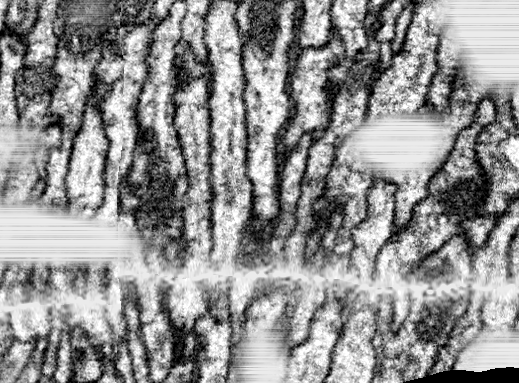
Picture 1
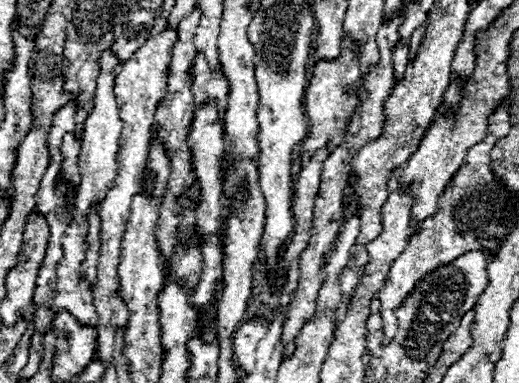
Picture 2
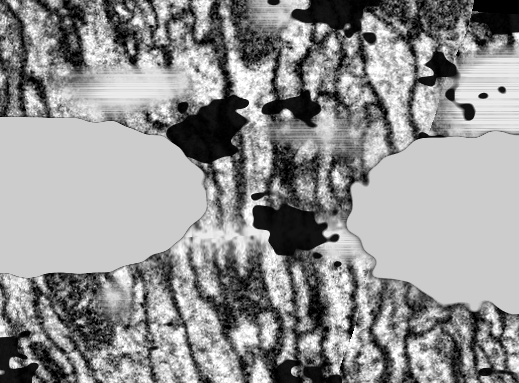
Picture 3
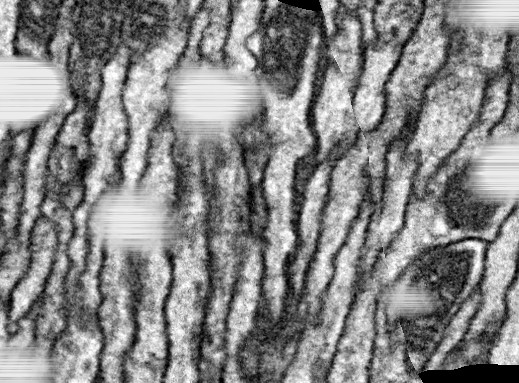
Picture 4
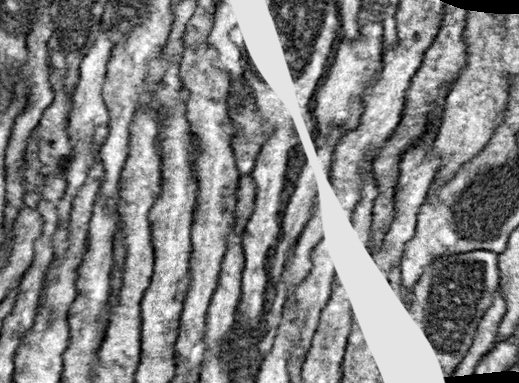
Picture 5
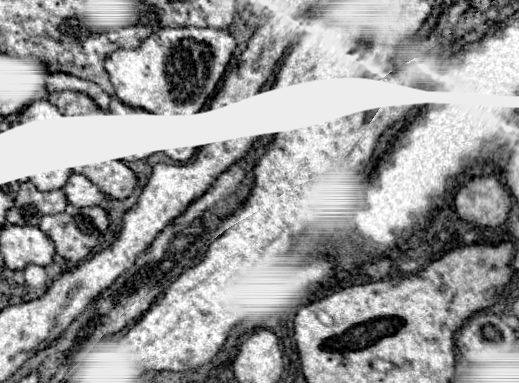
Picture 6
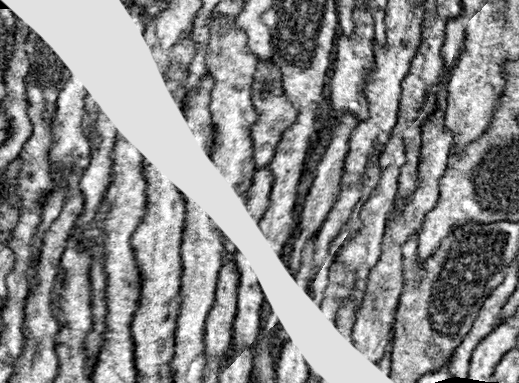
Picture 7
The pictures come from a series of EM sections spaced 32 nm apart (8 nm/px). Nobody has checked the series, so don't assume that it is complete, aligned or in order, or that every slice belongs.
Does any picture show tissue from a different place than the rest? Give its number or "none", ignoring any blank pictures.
6

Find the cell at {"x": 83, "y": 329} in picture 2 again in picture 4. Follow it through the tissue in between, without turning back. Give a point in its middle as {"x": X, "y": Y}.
{"x": 76, "y": 356}

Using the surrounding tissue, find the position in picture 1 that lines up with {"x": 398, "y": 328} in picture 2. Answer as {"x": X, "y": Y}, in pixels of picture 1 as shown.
{"x": 410, "y": 308}

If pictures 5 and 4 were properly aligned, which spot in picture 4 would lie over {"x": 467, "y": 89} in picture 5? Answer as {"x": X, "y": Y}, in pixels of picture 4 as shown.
{"x": 443, "y": 84}

